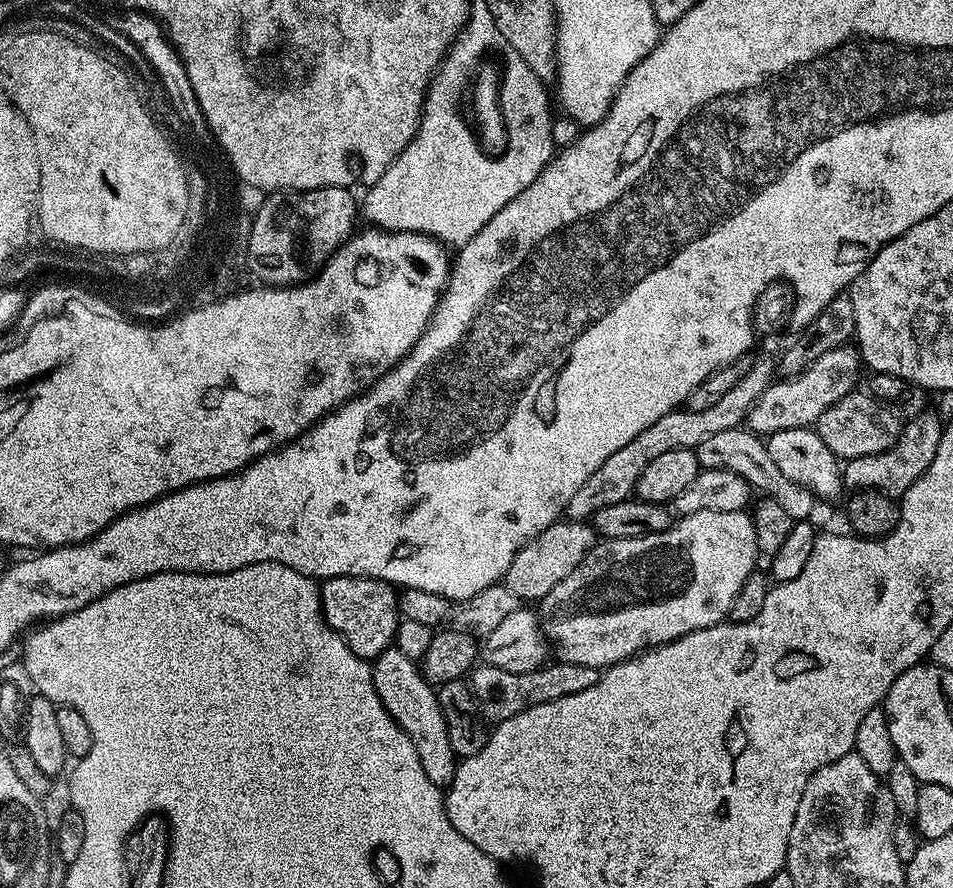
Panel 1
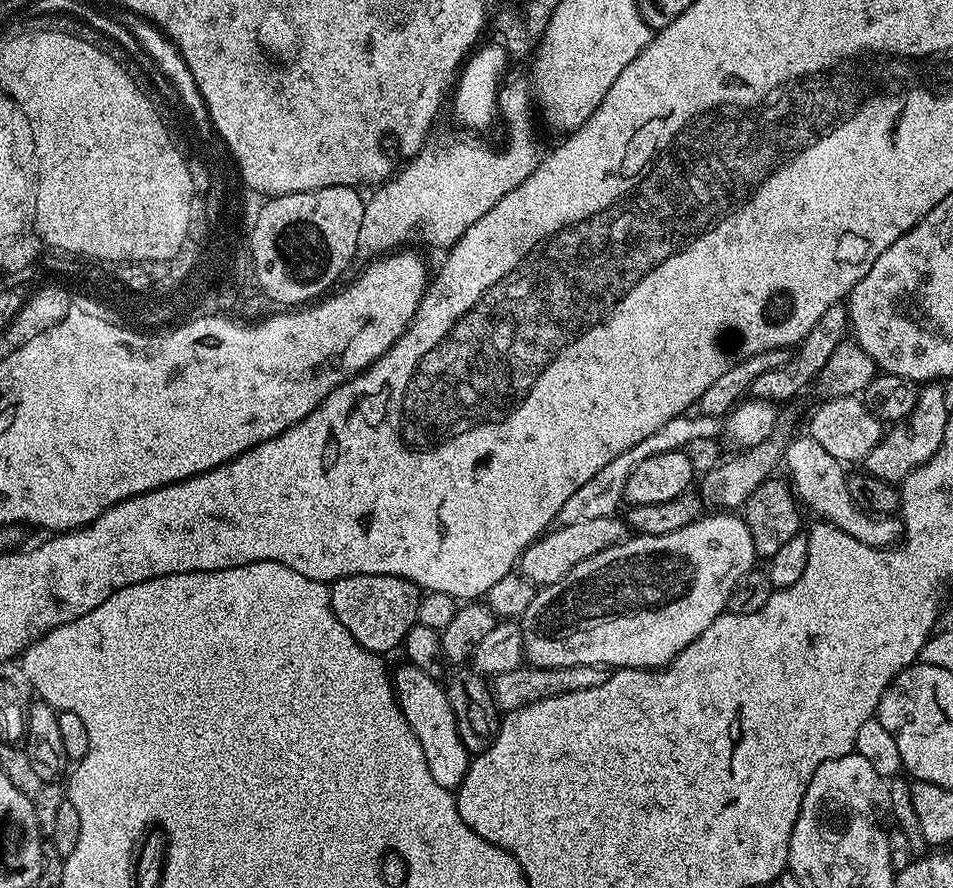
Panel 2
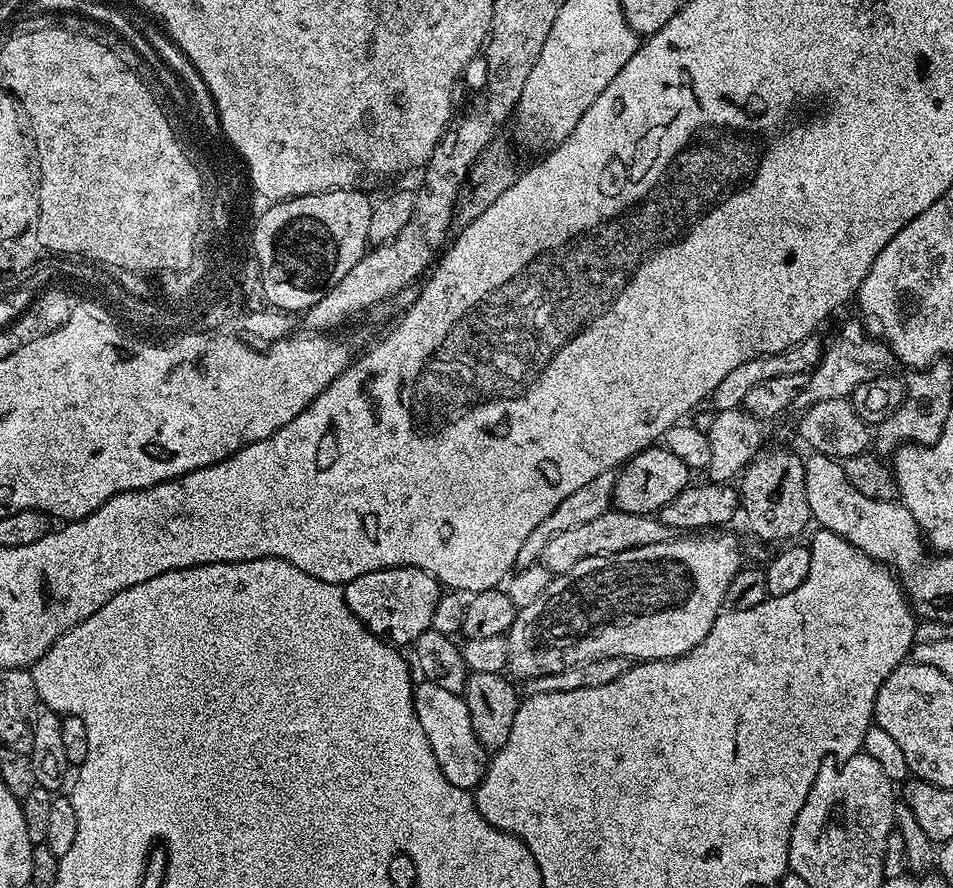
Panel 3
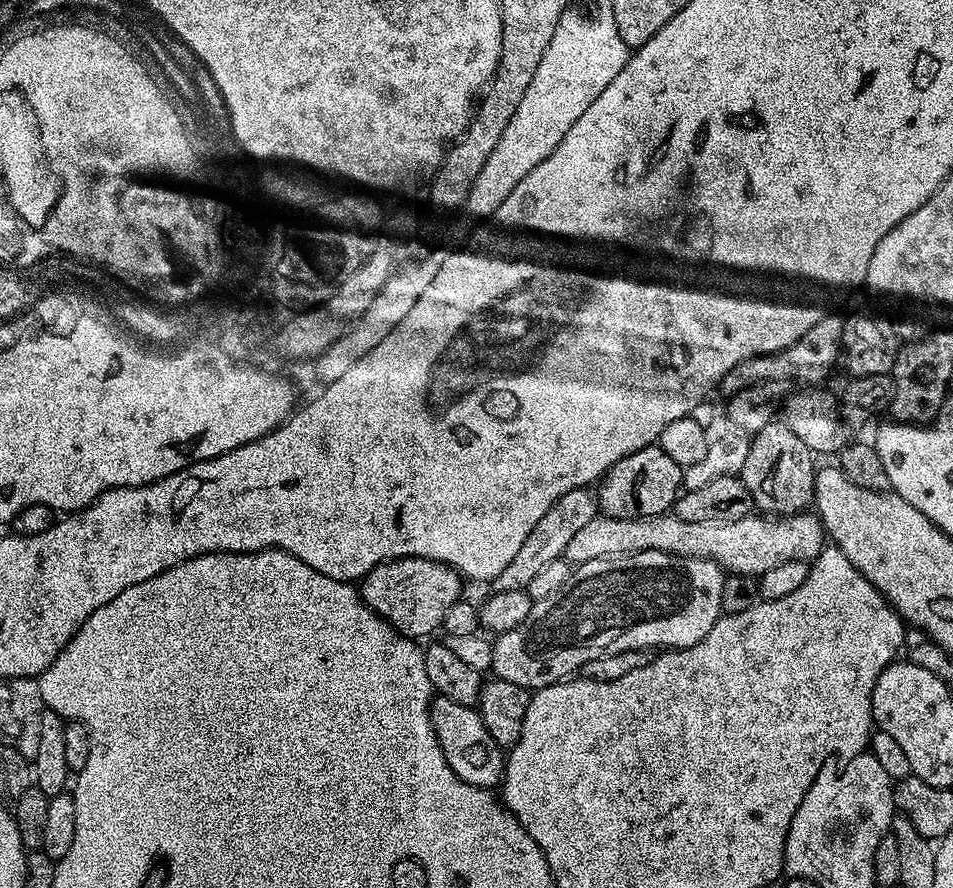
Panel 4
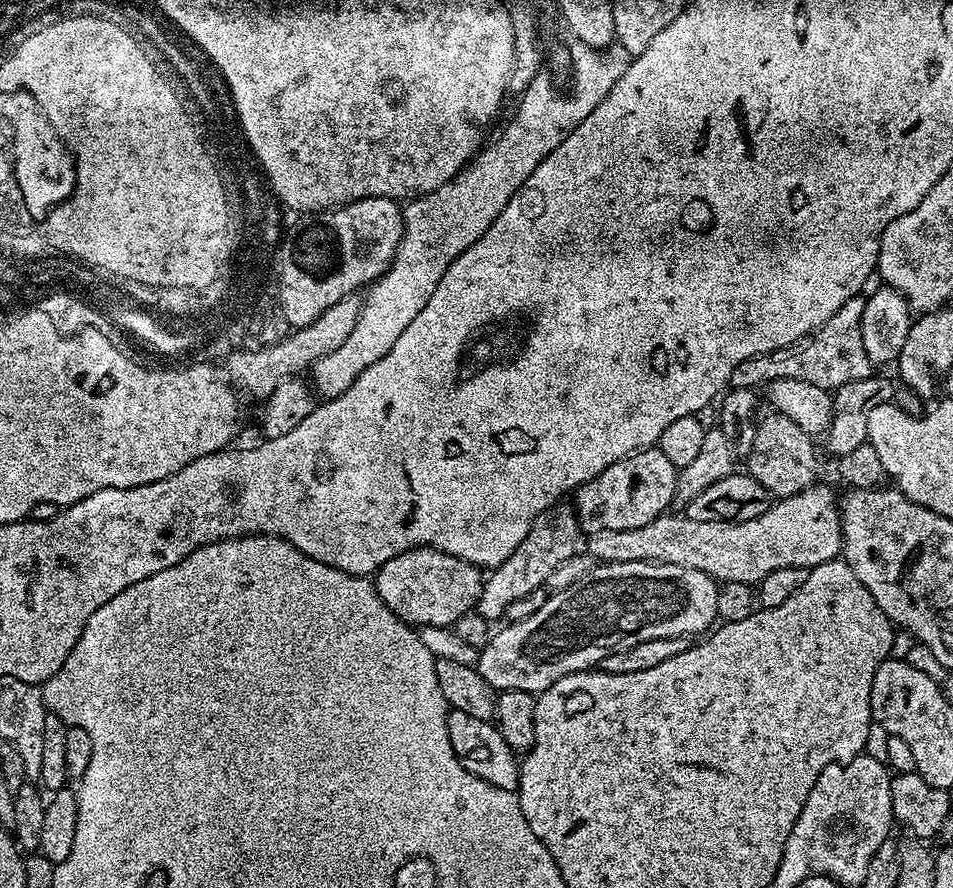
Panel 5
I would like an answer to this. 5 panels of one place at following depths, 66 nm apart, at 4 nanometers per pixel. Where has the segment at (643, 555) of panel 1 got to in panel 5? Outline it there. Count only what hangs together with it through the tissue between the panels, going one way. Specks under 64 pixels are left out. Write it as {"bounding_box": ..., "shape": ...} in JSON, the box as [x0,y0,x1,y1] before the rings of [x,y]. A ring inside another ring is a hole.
{"bounding_box":[474,560,718,694],"shape":[[[652,560],[614,563],[600,562],[597,563],[596,568],[579,584],[574,584],[564,591],[553,591],[549,600],[539,607],[534,614],[530,614],[529,617],[526,617],[525,620],[505,623],[506,626],[501,632],[498,632],[498,630],[493,631],[489,644],[478,652],[474,666],[482,674],[482,678],[494,690],[499,690],[500,692],[522,690],[523,692],[539,694],[545,692],[550,686],[554,686],[554,682],[558,682],[558,678],[566,678],[575,672],[586,672],[595,669],[597,665],[604,661],[614,650],[622,650],[626,646],[638,646],[638,642],[650,642],[650,638],[670,638],[671,636],[696,638],[701,634],[707,633],[718,620],[716,615],[716,607],[718,606],[717,587],[717,581],[706,575],[702,570],[694,570],[686,566],[655,564]]]}

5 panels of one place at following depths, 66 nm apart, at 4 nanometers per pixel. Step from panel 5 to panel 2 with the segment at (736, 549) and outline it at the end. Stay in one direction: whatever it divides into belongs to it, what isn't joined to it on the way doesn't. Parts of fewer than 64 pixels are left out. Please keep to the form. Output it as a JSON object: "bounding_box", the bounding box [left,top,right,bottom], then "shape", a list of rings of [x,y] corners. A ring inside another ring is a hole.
{"bounding_box":[518,515,630,585],"shape":[[[619,515],[599,516],[573,524],[562,524],[553,527],[539,540],[529,544],[518,561],[518,568],[524,576],[531,579],[533,585],[553,584],[566,574],[570,574],[570,570],[574,570],[574,566],[578,566],[578,562],[586,562],[586,558],[590,558],[610,546],[621,544],[623,540],[629,539],[629,536],[630,529]]]}

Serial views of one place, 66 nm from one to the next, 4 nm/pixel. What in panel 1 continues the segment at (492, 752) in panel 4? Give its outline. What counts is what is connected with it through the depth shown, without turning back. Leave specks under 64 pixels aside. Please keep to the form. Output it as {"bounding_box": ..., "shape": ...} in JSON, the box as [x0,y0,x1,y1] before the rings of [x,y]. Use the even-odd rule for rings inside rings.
{"bounding_box":[372,646,458,786],"shape":[[[395,646],[381,652],[372,664],[374,690],[382,702],[382,706],[394,718],[394,722],[414,742],[418,750],[418,758],[422,762],[422,770],[426,770],[426,778],[430,782],[447,786],[452,783],[452,775],[456,772],[458,757],[450,746],[450,734],[446,734],[446,718],[442,714],[440,697],[421,671],[417,661],[406,658],[402,650]]]}

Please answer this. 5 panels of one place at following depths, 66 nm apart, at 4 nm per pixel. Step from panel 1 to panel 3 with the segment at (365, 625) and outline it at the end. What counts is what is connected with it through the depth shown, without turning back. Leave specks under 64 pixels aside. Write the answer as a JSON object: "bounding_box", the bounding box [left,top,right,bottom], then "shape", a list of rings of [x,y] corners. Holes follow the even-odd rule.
{"bounding_box":[343,568,442,645],"shape":[[[383,568],[374,570],[370,574],[362,574],[348,584],[343,585],[346,606],[363,622],[376,636],[381,637],[393,645],[411,645],[422,633],[432,627],[435,607],[442,595],[442,585],[429,572],[421,568]]]}

